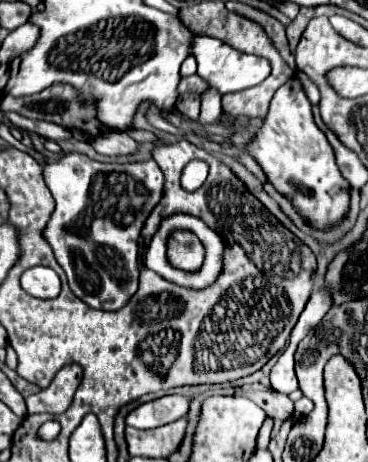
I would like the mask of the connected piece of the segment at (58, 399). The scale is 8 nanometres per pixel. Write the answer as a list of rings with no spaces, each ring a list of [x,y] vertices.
[[[66,365],[60,369],[48,389],[26,397],[28,413],[64,413],[74,397],[74,387],[80,385],[82,369],[78,365]]]

